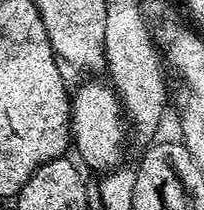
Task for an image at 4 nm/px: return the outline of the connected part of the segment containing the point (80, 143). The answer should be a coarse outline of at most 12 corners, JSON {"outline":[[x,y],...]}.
{"outline":[[111,85],[72,98],[72,142],[85,167],[124,158],[126,115]]}

